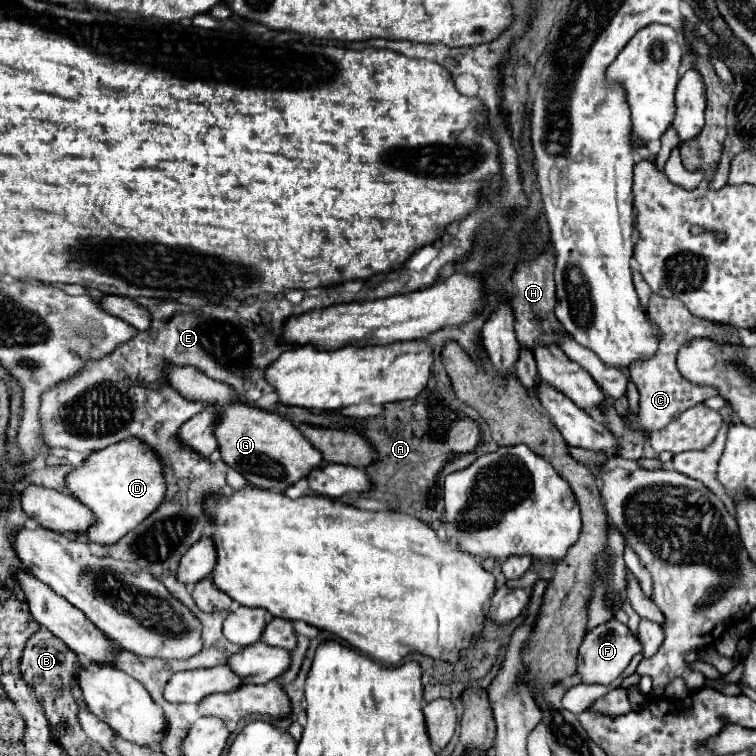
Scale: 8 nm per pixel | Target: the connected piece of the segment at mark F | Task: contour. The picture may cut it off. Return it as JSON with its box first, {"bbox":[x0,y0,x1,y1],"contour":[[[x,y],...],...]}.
{"bbox":[578,618,642,684],"contour":[[[612,618],[610,622],[602,624],[600,628],[594,628],[584,636],[584,642],[580,646],[580,656],[578,656],[578,674],[586,684],[610,684],[626,670],[630,660],[640,652],[642,652],[642,644],[638,636],[626,624]]]}

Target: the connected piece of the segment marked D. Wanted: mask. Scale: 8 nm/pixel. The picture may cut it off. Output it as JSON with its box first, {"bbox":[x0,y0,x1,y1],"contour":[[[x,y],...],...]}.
{"bbox":[66,438,166,546],"contour":[[[128,438],[94,452],[90,458],[86,458],[82,468],[76,468],[72,474],[68,474],[66,484],[68,490],[82,504],[86,504],[98,520],[96,528],[86,532],[84,538],[104,546],[116,544],[122,536],[144,522],[144,518],[148,518],[148,514],[162,504],[166,494],[164,464],[160,462],[160,456],[146,442],[136,438]]]}

